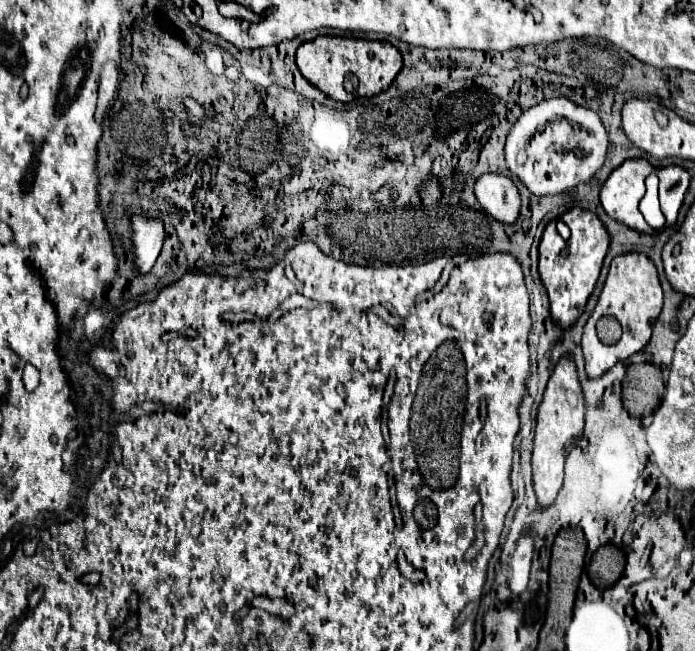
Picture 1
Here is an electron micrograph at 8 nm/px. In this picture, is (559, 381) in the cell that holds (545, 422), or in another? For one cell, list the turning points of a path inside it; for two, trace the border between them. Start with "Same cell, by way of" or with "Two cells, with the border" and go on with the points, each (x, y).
Same cell, by way of (550, 401)

